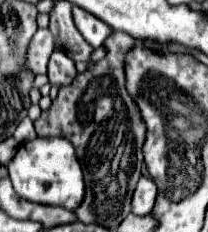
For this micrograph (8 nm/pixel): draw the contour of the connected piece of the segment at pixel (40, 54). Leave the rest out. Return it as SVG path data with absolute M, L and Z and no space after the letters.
M38 29L36 35L32 37L30 41L30 47L28 47L28 67L34 71L34 75L40 75L40 73L46 73L46 65L48 65L48 59L54 51L54 35L50 35L48 29Z

